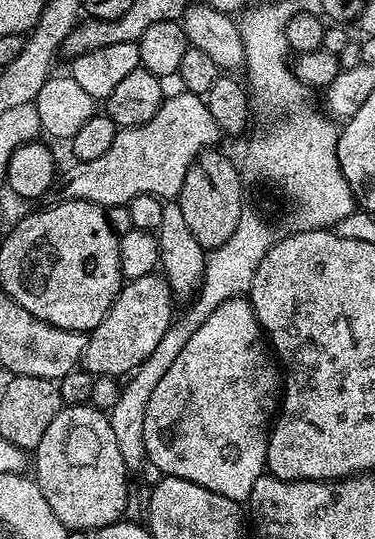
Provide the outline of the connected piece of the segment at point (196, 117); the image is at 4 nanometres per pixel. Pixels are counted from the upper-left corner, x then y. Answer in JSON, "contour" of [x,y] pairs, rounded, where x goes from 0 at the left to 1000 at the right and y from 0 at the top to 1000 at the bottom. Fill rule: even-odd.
{"contour":[[[475,169],[467,180],[445,178],[435,186],[427,206],[416,206],[416,213],[395,221],[395,228],[349,239],[317,237],[309,258],[299,258],[299,273],[288,273],[280,288],[264,288],[243,299],[197,299],[189,314],[168,328],[163,323],[152,330],[152,364],[171,373],[243,373],[248,380],[275,384],[341,380],[352,369],[373,362],[429,369],[472,367],[480,347],[491,347],[491,328],[501,325],[523,293],[552,276],[579,271],[581,260],[587,249],[576,236],[576,221],[565,221],[547,186],[531,174]]]}

